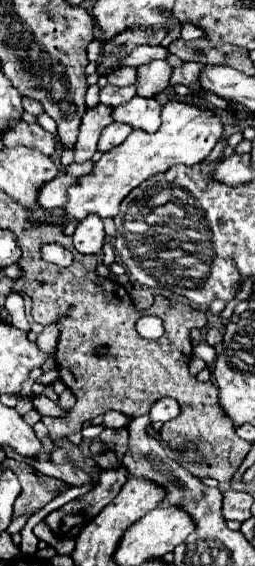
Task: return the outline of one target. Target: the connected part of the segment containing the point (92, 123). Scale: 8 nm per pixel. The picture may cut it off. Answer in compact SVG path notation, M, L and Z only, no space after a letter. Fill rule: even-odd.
M98 104L98 106L86 110L82 124L80 124L78 142L76 142L76 148L74 148L76 162L86 162L94 156L102 128L106 128L112 122L110 112L112 112L112 108L106 106L106 104Z

